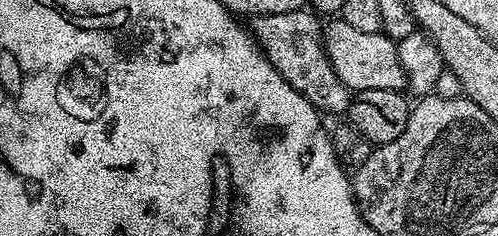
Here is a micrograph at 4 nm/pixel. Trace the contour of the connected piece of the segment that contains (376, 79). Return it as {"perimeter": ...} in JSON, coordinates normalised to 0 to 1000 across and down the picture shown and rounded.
{"perimeter":[[[669,81],[649,123],[649,186],[657,250],[665,250],[665,284],[673,284],[673,318],[705,386],[727,377],[793,377],[815,373],[813,305],[797,229],[799,178],[773,153],[769,136],[719,131],[705,97]]]}

